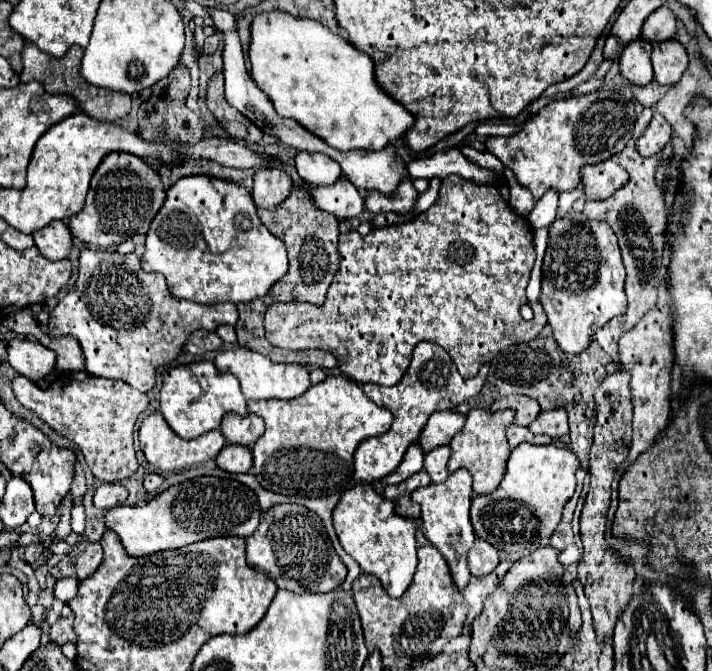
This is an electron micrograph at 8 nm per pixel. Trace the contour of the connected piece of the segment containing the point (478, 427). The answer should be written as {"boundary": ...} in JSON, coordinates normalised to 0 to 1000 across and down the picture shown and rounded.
{"boundary":[[[660,610],[652,636],[632,657],[635,678],[629,687],[629,702],[638,705],[646,696],[657,699],[666,714],[663,729],[671,738],[694,732],[705,714],[705,702],[711,699],[711,684],[716,678],[716,666],[711,657],[711,636],[719,630],[719,624],[722,624],[722,613],[716,610],[699,615],[691,615],[685,610]]]}

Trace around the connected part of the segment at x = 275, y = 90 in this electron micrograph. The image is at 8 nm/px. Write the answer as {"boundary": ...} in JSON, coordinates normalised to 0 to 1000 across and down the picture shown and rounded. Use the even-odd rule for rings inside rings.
{"boundary":[[[390,16],[360,22],[354,31],[354,61],[348,82],[354,91],[354,118],[382,148],[388,168],[393,174],[419,180],[424,189],[475,225],[534,225],[545,216],[556,216],[556,210],[562,210],[584,180],[573,162],[534,136],[525,121],[525,94],[520,82],[503,76],[486,58],[463,49],[455,37],[438,28],[416,28]]]}

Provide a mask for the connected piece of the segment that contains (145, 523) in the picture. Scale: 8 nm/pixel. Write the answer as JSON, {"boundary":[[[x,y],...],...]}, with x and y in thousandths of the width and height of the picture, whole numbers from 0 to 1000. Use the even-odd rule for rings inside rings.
{"boundary":[[[278,711],[228,732],[199,756],[160,756],[149,762],[146,782],[152,791],[166,797],[177,827],[202,830],[233,818],[250,818],[295,800],[348,800],[362,785],[362,759],[365,756],[360,738],[334,717]]]}

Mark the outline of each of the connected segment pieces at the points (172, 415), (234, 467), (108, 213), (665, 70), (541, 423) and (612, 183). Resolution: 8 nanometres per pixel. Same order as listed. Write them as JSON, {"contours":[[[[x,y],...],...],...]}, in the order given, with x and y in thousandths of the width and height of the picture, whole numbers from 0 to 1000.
{"contours":[[[[275,538],[233,550],[230,574],[225,580],[225,613],[242,642],[256,654],[275,654],[284,645],[306,639],[320,613],[340,621],[348,618],[334,565],[323,556],[309,556],[298,538]]],[[[317,663],[306,675],[303,690],[317,705],[348,705],[354,696],[354,672],[348,666]]],[[[154,228],[143,237],[129,261],[121,306],[96,332],[101,353],[135,371],[166,368],[188,350],[205,350],[213,326],[225,314],[233,297],[233,285],[222,258],[197,234],[183,228]]],[[[941,58],[935,64],[921,64],[916,73],[916,100],[919,100],[919,121],[927,127],[947,127],[958,115],[966,97],[963,73]]],[[[775,610],[775,613],[761,613],[744,633],[742,639],[747,645],[761,645],[772,651],[789,651],[798,648],[798,621],[792,610]]],[[[860,237],[837,243],[834,249],[817,249],[815,264],[817,264],[820,291],[823,297],[831,297],[831,300],[846,300],[857,294],[882,267],[879,255]]]]}

